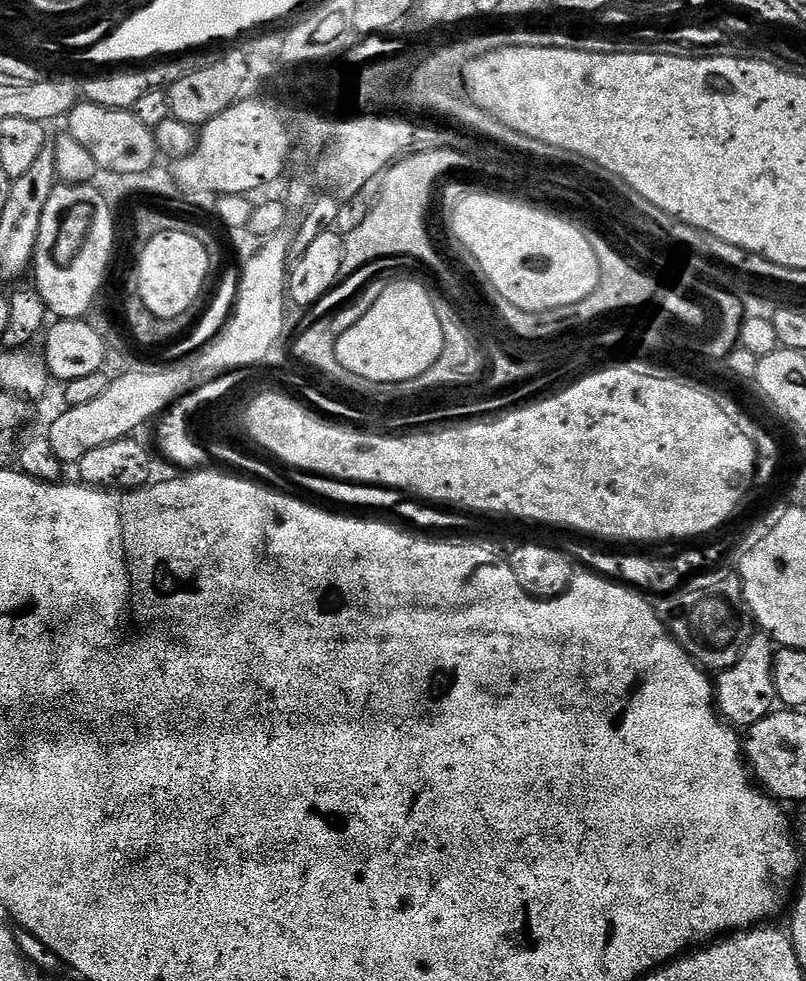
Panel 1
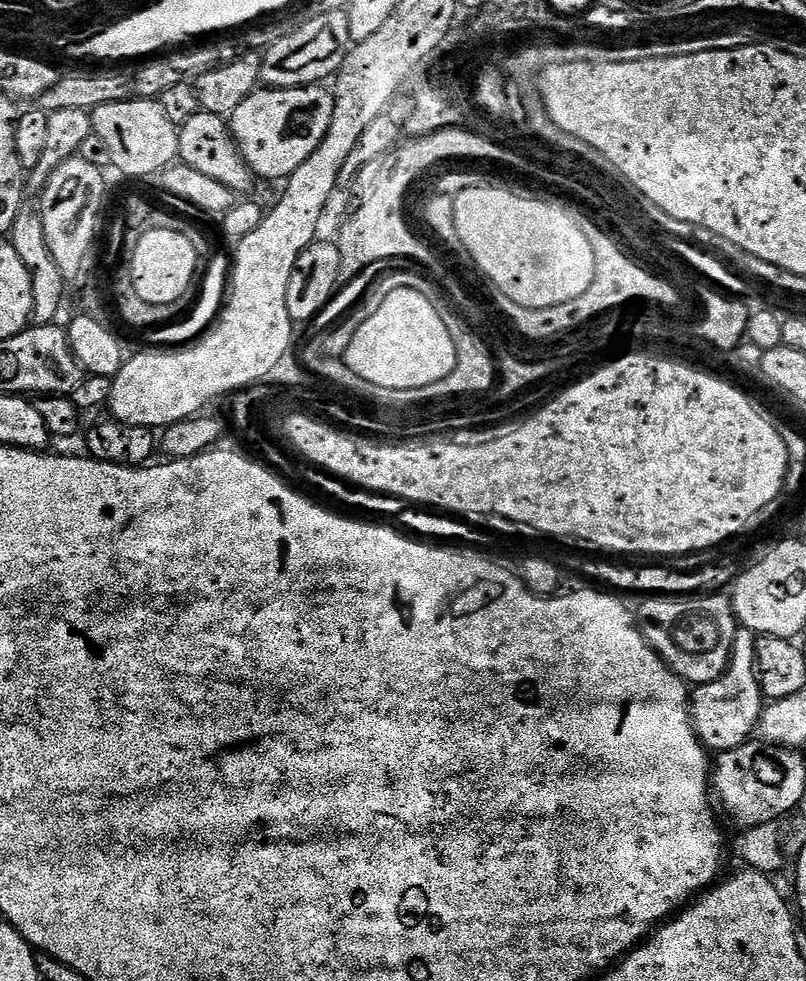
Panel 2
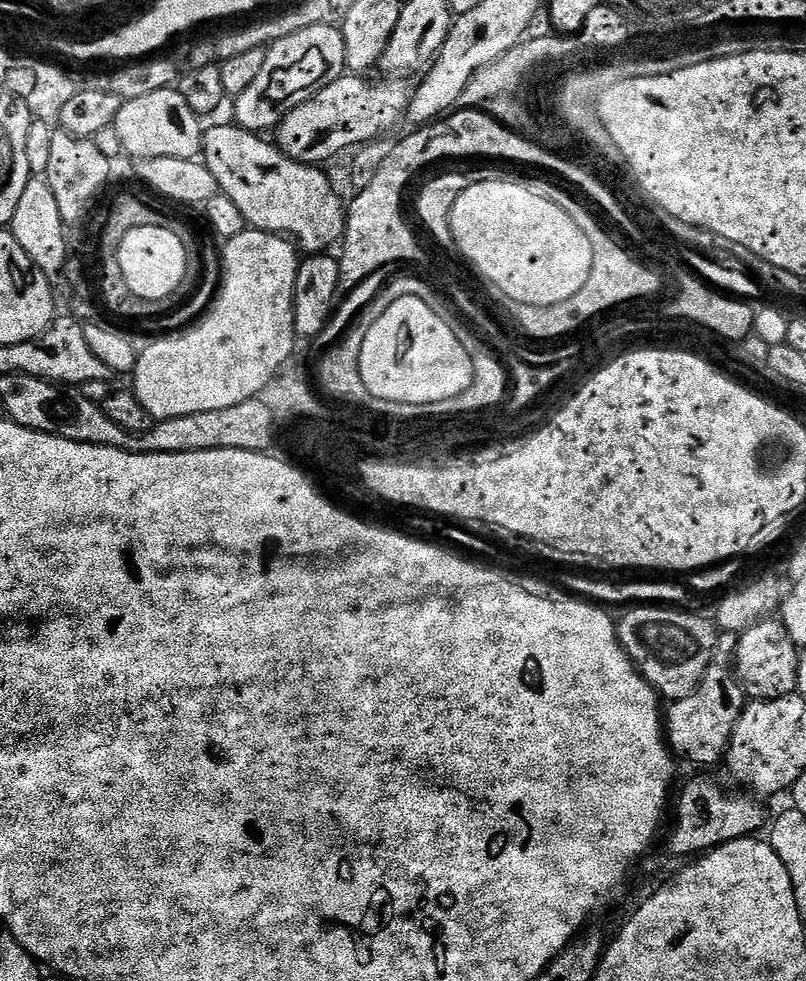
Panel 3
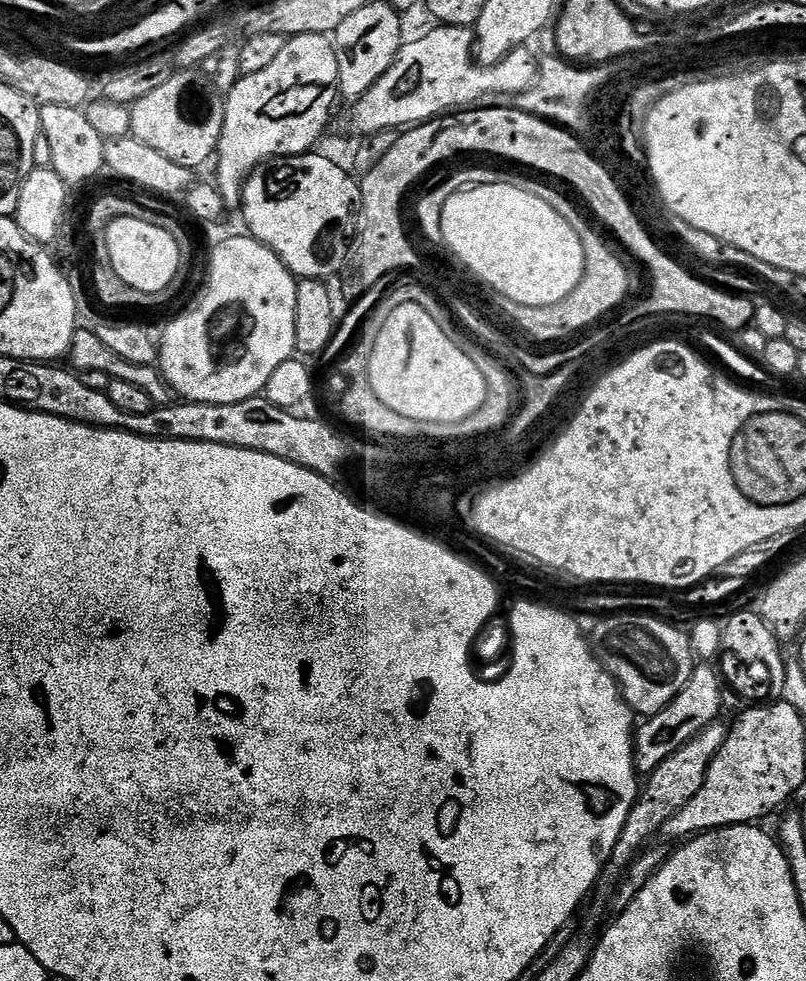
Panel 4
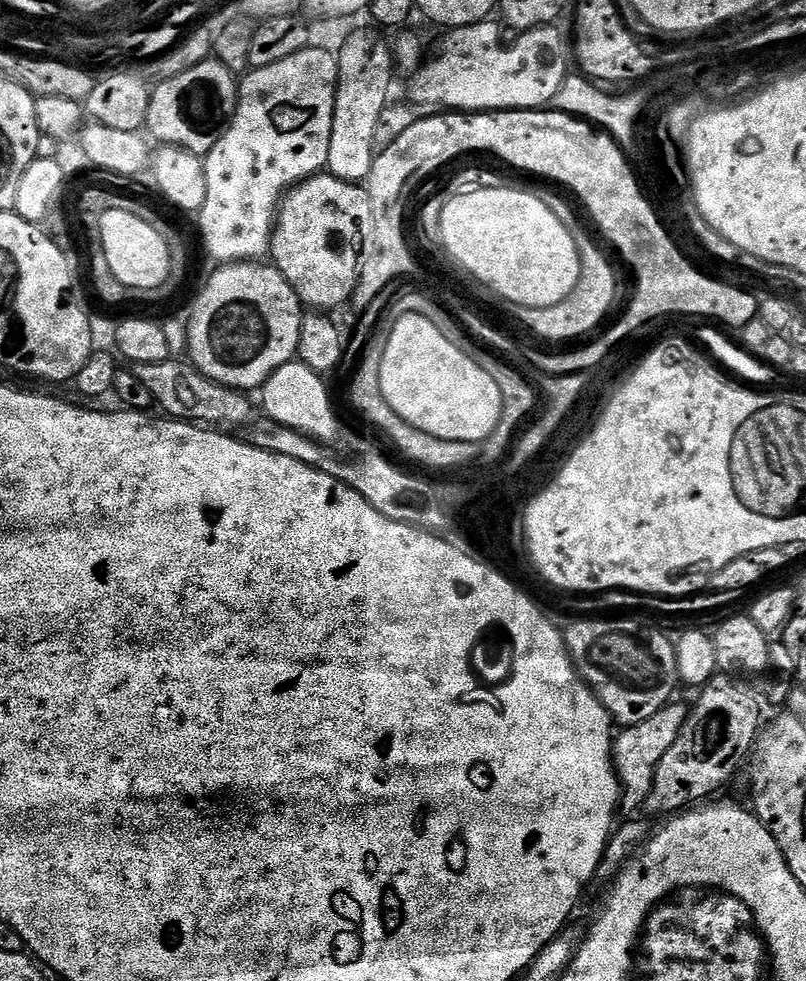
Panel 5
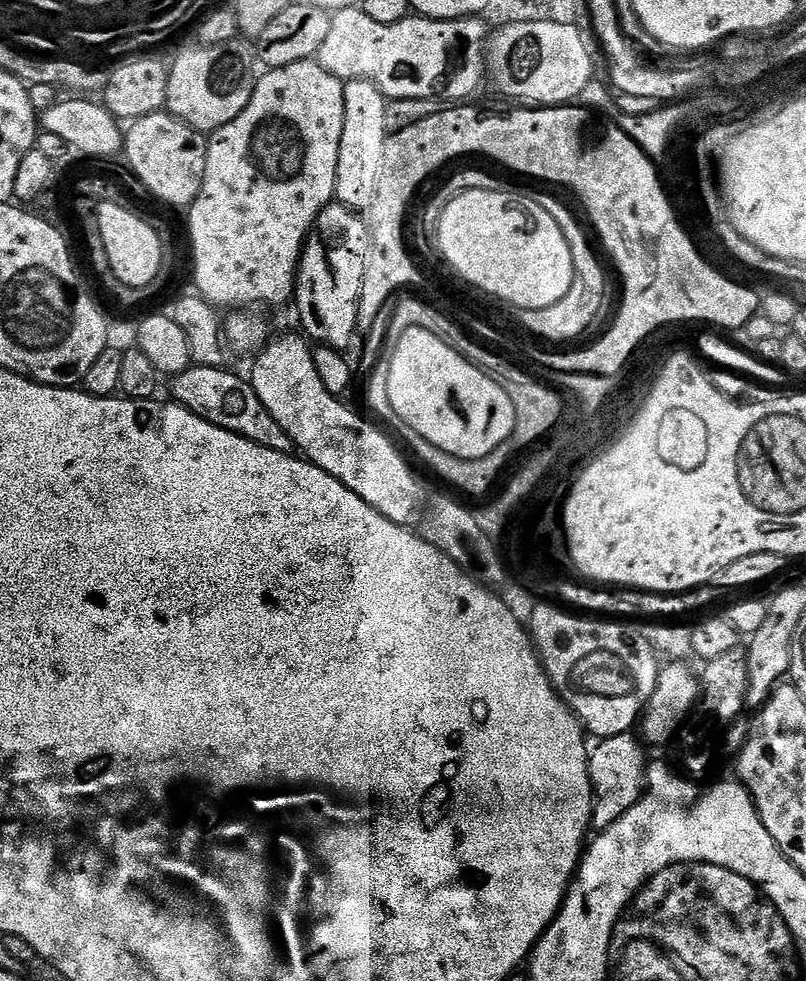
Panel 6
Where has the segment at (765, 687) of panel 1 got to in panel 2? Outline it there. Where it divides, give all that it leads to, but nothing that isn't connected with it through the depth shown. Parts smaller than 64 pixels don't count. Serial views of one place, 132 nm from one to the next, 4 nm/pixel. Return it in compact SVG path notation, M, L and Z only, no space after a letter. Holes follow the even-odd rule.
M741 627L734 638L732 661L728 663L728 669L714 682L699 685L691 693L692 724L699 732L700 743L713 753L729 752L747 744L757 731L760 716L766 707L760 677L756 675L757 639L757 633Z

